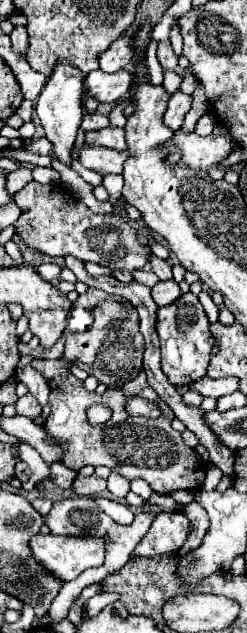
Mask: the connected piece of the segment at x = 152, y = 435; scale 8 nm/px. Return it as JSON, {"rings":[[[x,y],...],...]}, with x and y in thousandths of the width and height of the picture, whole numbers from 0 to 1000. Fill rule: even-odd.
{"rings":[[[130,569],[130,578],[186,597],[202,597],[202,641],[211,651],[178,670],[186,682],[235,698],[275,698],[275,714],[259,720],[259,733],[291,742],[324,742],[348,733],[372,736],[437,736],[445,742],[494,749],[502,755],[575,755],[591,758],[623,777],[696,780],[713,774],[794,774],[826,765],[826,752],[842,733],[826,733],[769,705],[745,701],[729,682],[713,682],[688,670],[704,664],[704,651],[648,630],[628,619],[628,637],[656,646],[656,657],[632,664],[607,660],[534,660],[502,648],[502,635],[518,626],[615,626],[615,613],[591,603],[583,585],[470,616],[429,616],[413,626],[389,619],[356,619],[340,607],[300,594],[267,591],[267,569]],[[413,635],[453,645],[453,660],[421,673],[364,673],[348,667],[356,641]]]}

